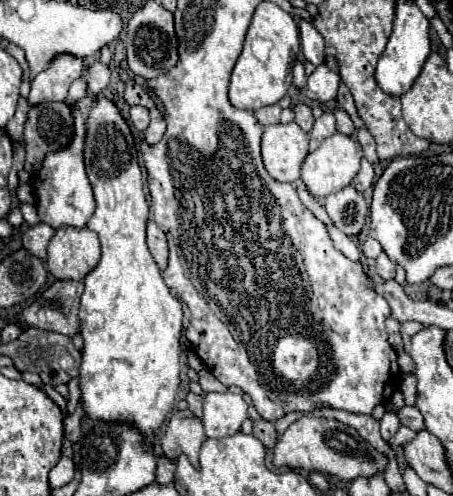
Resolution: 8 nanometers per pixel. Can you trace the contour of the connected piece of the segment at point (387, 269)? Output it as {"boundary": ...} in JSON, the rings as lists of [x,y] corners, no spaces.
{"boundary":[[[382,252],[382,254],[376,258],[376,274],[378,274],[382,280],[390,280],[390,278],[394,278],[394,272],[396,272],[396,264]]]}

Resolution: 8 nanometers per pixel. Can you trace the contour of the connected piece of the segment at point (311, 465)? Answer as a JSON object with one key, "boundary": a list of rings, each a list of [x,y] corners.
{"boundary":[[[302,416],[280,436],[274,446],[274,466],[288,466],[304,472],[322,472],[336,476],[340,480],[354,480],[358,476],[372,478],[378,472],[384,472],[388,466],[388,456],[374,450],[352,426],[346,426],[332,418]]]}

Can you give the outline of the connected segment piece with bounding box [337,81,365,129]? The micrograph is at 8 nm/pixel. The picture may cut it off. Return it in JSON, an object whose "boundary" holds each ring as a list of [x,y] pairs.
{"boundary":[[[340,81],[340,84],[339,84],[339,89],[337,93],[337,101],[340,104],[340,106],[350,115],[357,129],[365,127],[364,122],[358,116],[357,108],[355,106],[353,97],[348,87],[344,84],[343,81]]]}

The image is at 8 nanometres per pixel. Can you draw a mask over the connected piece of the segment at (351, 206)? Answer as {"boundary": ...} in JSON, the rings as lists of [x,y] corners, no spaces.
{"boundary":[[[352,184],[330,194],[324,202],[324,210],[328,212],[334,226],[346,236],[358,236],[368,216],[368,204]]]}

